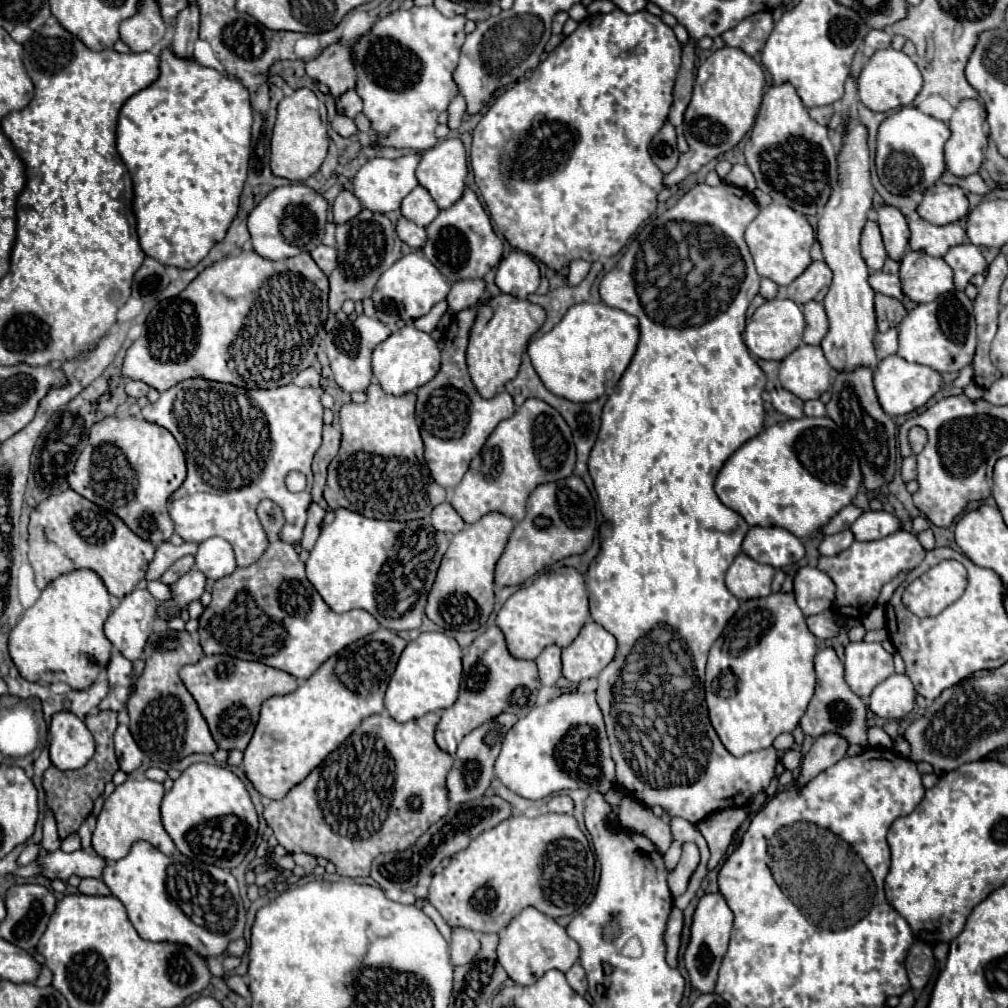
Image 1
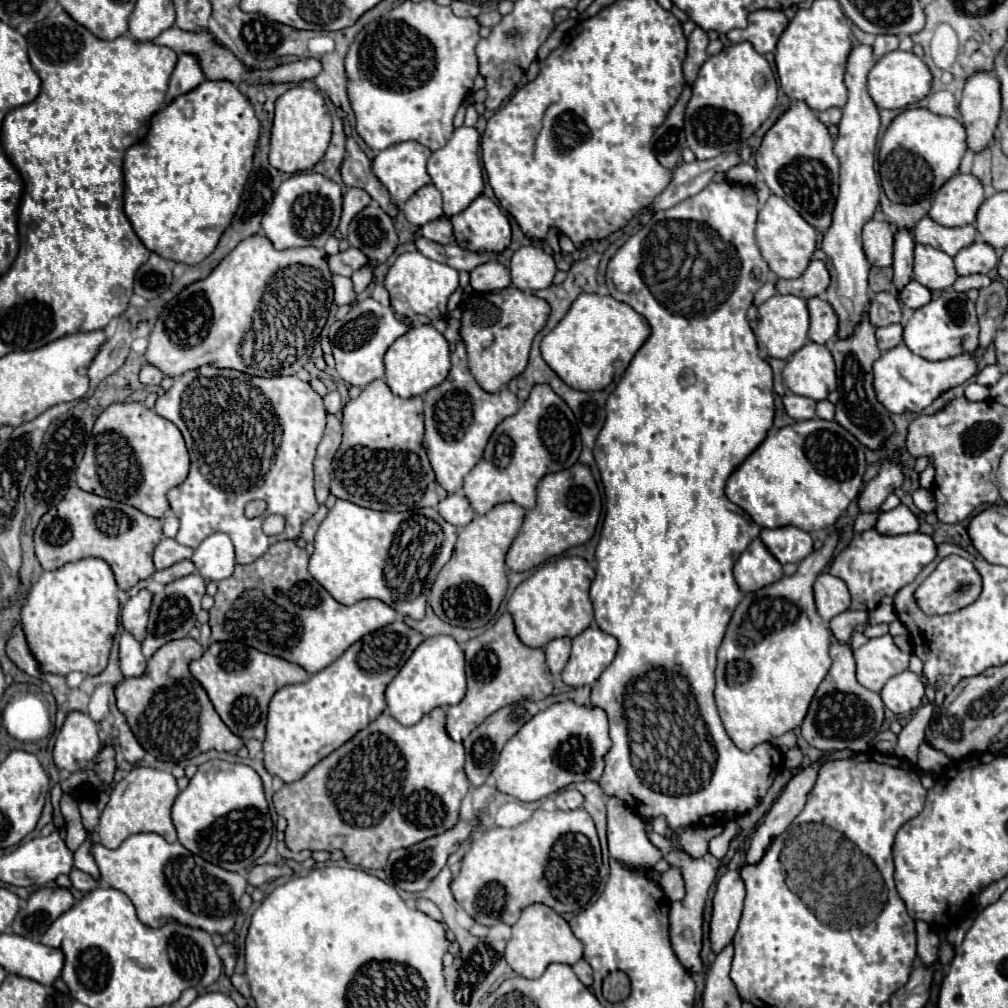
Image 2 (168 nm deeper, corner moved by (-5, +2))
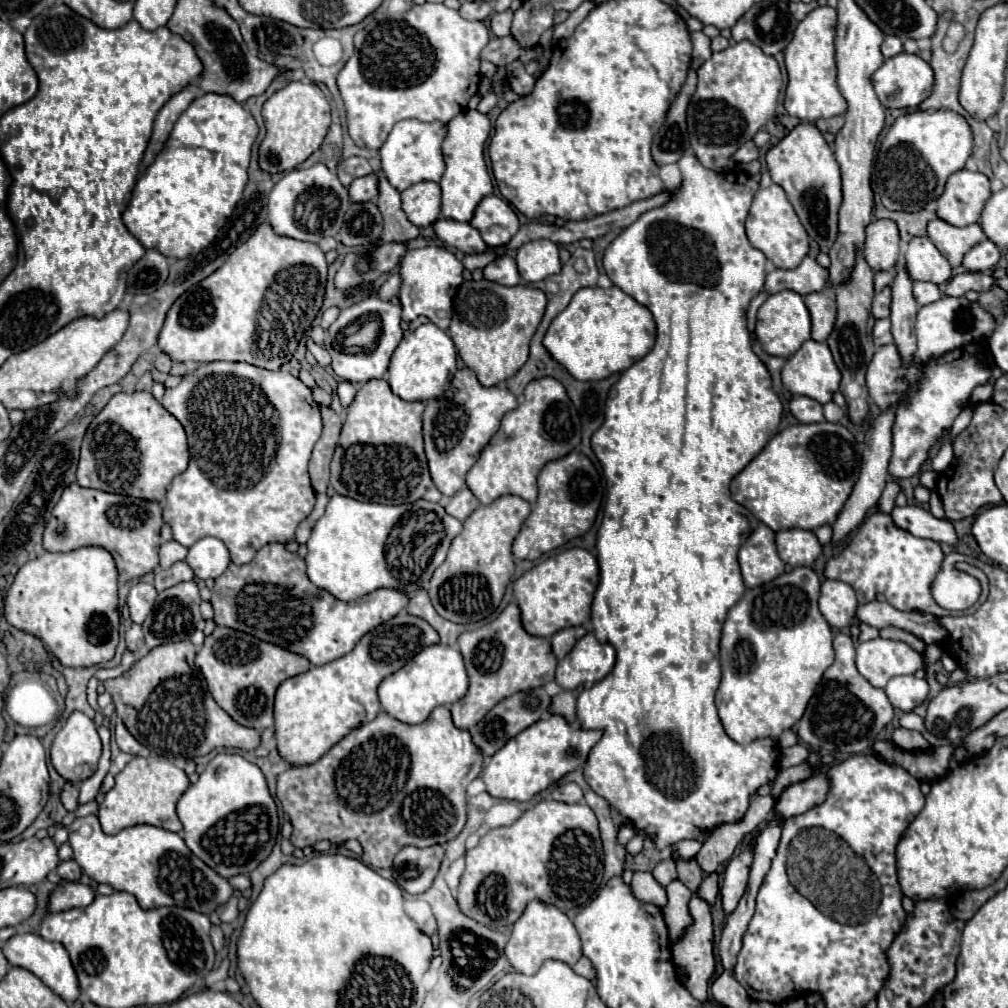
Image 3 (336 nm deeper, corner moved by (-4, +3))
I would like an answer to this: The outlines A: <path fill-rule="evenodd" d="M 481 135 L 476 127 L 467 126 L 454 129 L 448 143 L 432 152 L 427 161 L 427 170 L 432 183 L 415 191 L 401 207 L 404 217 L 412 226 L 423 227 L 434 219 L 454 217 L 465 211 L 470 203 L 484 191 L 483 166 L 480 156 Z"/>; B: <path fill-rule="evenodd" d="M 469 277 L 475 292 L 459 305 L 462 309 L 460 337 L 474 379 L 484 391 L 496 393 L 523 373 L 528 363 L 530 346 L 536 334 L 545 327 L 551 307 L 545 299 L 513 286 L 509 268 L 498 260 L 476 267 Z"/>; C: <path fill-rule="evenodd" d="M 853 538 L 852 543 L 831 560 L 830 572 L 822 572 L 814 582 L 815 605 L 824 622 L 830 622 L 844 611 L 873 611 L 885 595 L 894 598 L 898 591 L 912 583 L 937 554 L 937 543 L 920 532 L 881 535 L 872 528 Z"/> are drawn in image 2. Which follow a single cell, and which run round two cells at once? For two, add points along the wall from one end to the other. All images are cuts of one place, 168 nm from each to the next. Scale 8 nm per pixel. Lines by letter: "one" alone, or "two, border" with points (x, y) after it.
A: two, border (432, 182), (442, 197), (444, 215)
B: two, border (512, 286), (506, 286), (493, 291), (475, 292)
C: two, border (828, 572), (833, 576), (837, 576), (847, 586), (850, 594), (850, 609)

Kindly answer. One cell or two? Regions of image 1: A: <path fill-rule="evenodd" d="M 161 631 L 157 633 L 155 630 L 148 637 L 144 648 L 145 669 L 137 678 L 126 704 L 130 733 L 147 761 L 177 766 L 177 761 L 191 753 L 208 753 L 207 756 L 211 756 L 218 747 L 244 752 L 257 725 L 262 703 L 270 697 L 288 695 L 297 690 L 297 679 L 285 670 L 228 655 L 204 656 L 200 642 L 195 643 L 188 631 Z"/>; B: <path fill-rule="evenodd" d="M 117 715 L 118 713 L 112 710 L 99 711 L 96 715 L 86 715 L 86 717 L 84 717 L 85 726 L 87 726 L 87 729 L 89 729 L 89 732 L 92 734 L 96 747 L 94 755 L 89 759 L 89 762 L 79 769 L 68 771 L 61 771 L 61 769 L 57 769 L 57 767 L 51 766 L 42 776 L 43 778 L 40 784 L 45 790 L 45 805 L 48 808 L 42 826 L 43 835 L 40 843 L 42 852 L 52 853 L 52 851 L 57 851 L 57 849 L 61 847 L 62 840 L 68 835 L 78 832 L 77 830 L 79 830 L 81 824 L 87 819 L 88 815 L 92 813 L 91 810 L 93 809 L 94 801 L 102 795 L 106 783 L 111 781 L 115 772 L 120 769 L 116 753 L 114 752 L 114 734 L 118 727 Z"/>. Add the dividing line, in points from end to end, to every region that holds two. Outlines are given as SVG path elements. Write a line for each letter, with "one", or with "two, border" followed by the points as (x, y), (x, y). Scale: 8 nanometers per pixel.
A: two, border (203, 656), (186, 664), (178, 672), (178, 677), (196, 702), (218, 746)
B: two, border (49, 809), (55, 821), (57, 833), (62, 839)

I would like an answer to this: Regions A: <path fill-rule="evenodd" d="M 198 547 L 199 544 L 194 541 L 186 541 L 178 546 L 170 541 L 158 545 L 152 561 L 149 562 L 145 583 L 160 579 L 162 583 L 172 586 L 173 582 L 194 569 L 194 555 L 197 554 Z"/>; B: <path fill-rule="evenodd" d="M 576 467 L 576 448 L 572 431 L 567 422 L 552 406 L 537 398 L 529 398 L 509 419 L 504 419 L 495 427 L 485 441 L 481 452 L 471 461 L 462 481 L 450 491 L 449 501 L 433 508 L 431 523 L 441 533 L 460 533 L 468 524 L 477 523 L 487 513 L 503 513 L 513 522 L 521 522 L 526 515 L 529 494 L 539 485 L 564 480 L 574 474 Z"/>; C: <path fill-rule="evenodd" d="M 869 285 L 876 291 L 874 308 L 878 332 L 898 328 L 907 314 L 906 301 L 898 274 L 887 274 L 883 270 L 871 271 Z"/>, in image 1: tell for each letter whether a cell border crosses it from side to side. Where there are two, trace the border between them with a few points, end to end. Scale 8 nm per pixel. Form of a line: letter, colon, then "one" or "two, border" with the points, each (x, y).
A: two, border (193, 555), (184, 554), (181, 556), (160, 578)
B: two, border (449, 501), (452, 508), (467, 524)
C: two, border (876, 293), (882, 292), (889, 296), (894, 296), (903, 302)

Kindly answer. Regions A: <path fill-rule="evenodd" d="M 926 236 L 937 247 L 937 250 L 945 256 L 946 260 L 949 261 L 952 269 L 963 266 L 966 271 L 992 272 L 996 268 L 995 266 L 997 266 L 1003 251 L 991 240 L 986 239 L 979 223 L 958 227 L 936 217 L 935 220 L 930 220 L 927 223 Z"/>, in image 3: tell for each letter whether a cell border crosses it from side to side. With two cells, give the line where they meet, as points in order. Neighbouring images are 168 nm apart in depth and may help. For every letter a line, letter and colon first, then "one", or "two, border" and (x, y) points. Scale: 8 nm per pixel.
A: two, border (985, 239), (973, 245), (964, 254), (960, 265)

